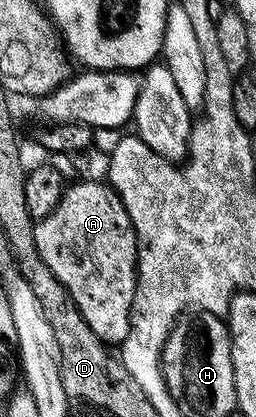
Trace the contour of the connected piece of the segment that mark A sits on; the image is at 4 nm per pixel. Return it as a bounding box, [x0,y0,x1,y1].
[32,180,136,346]

